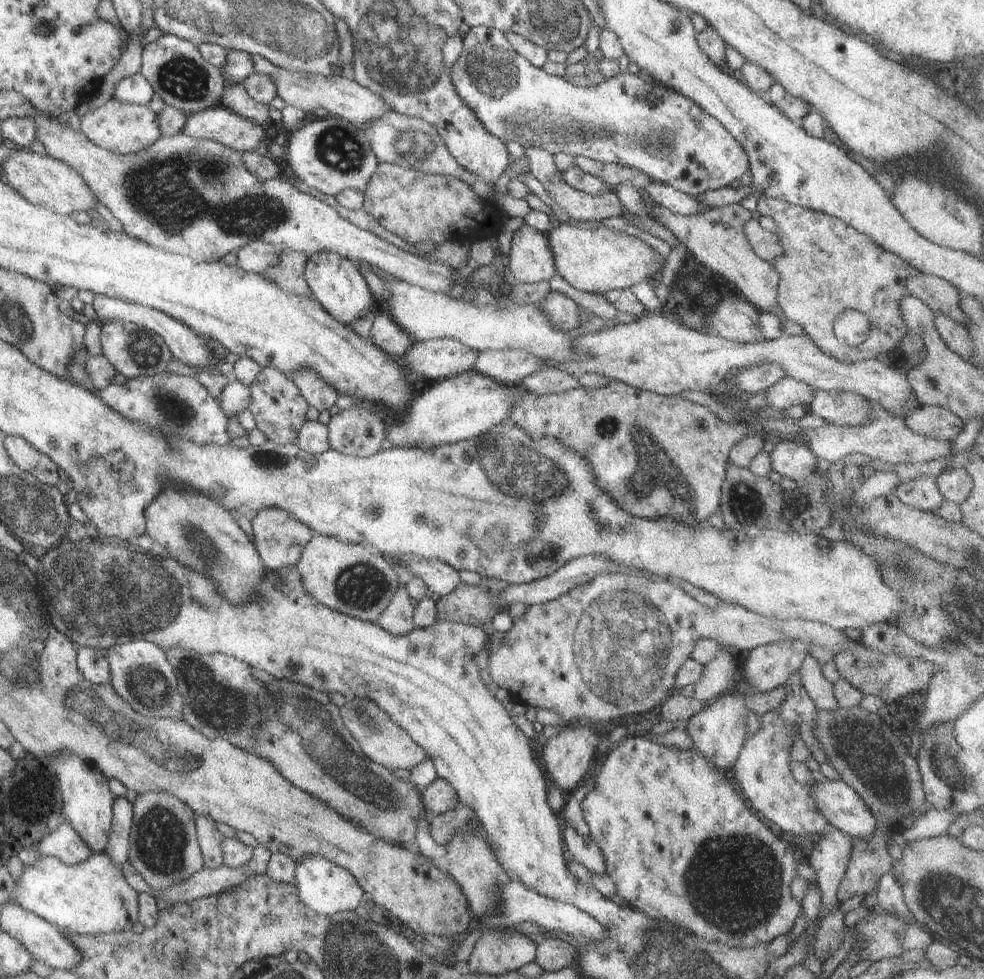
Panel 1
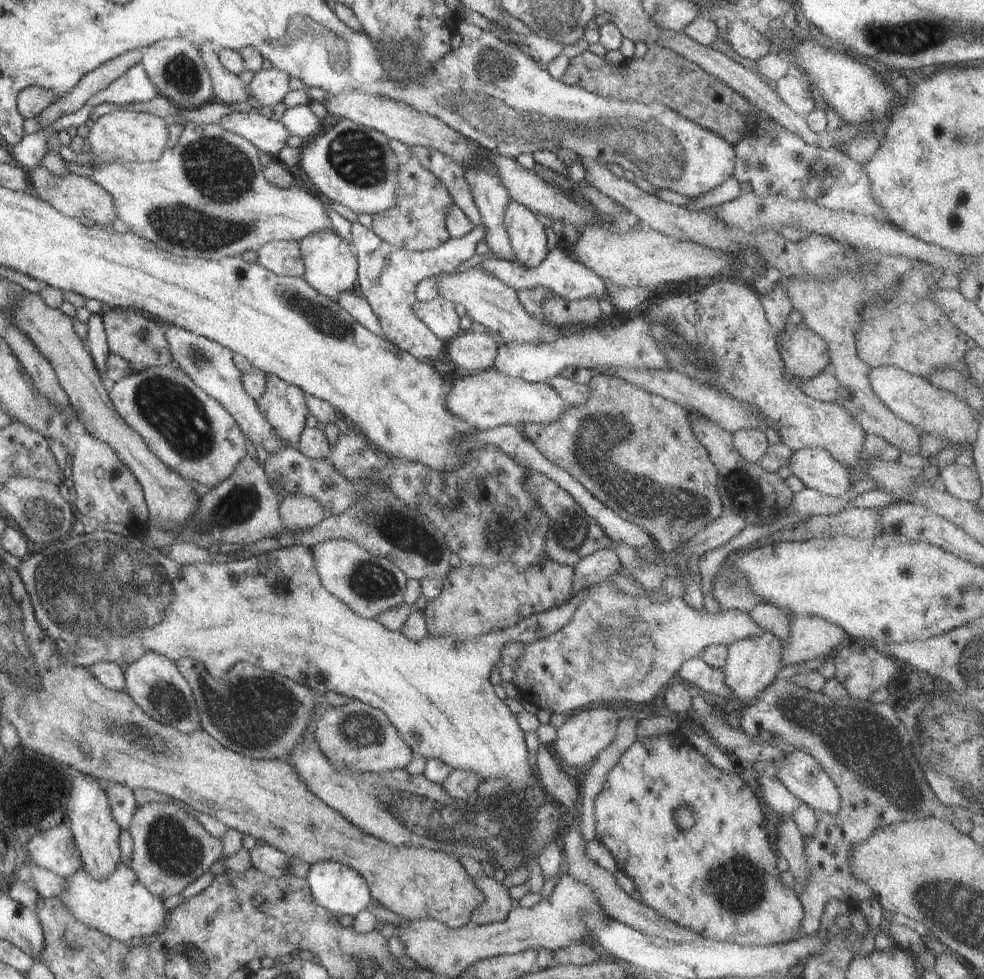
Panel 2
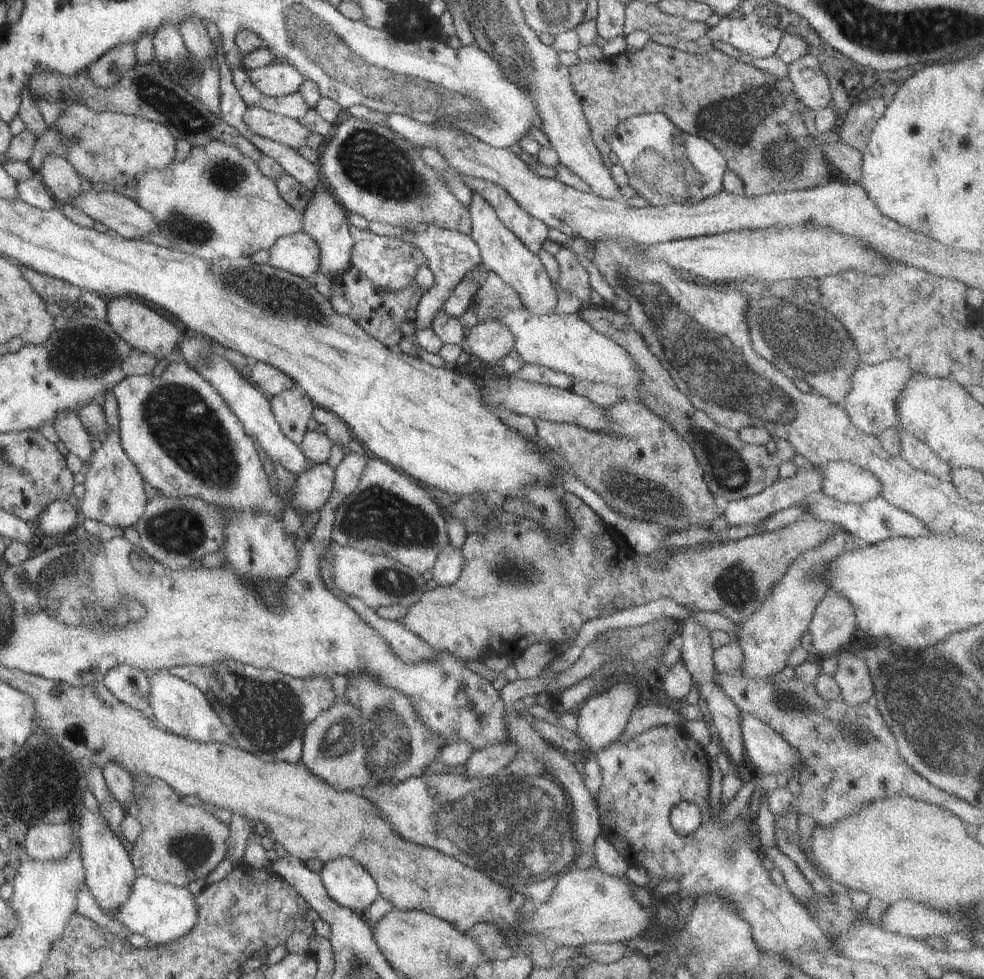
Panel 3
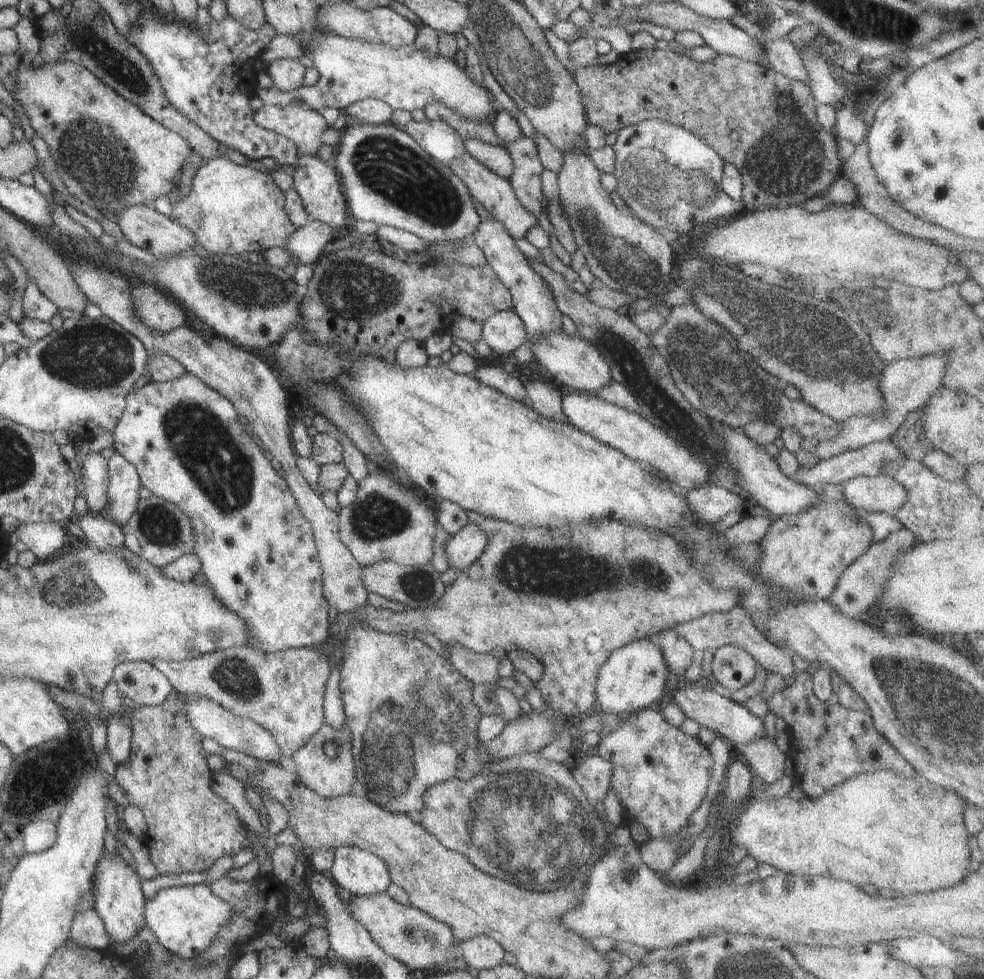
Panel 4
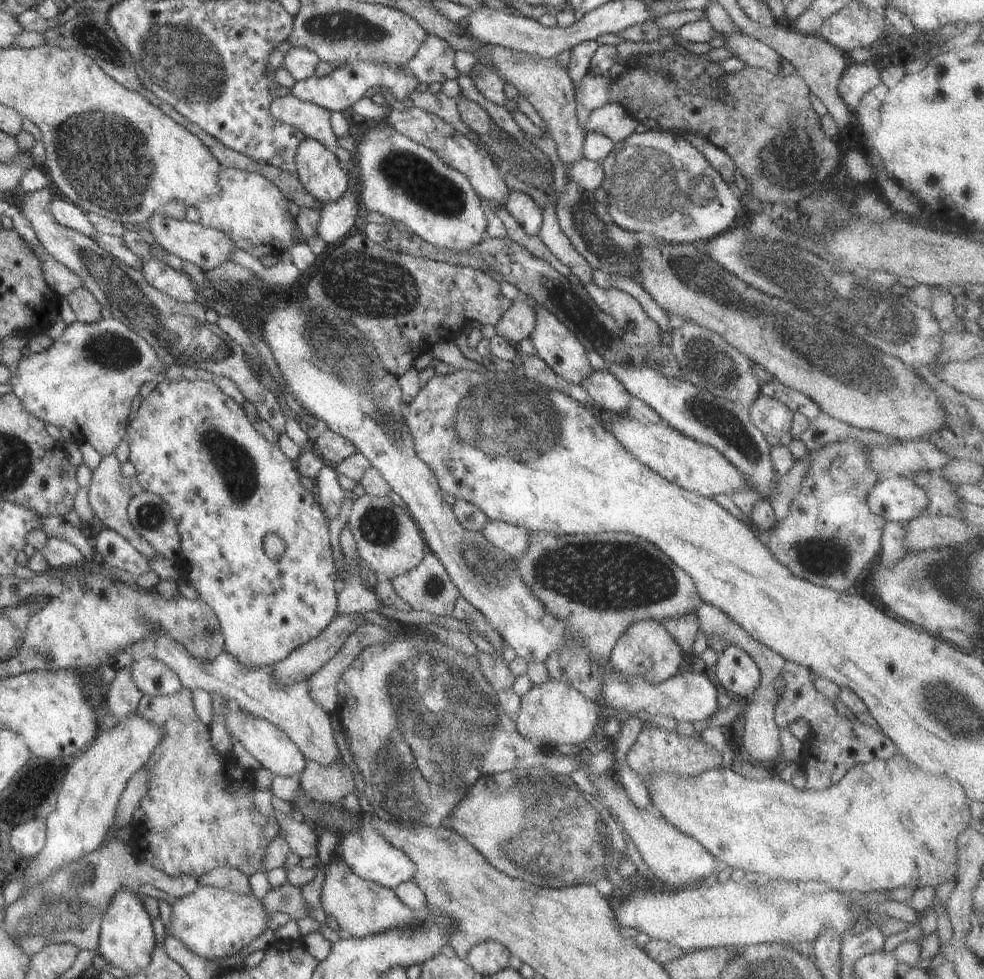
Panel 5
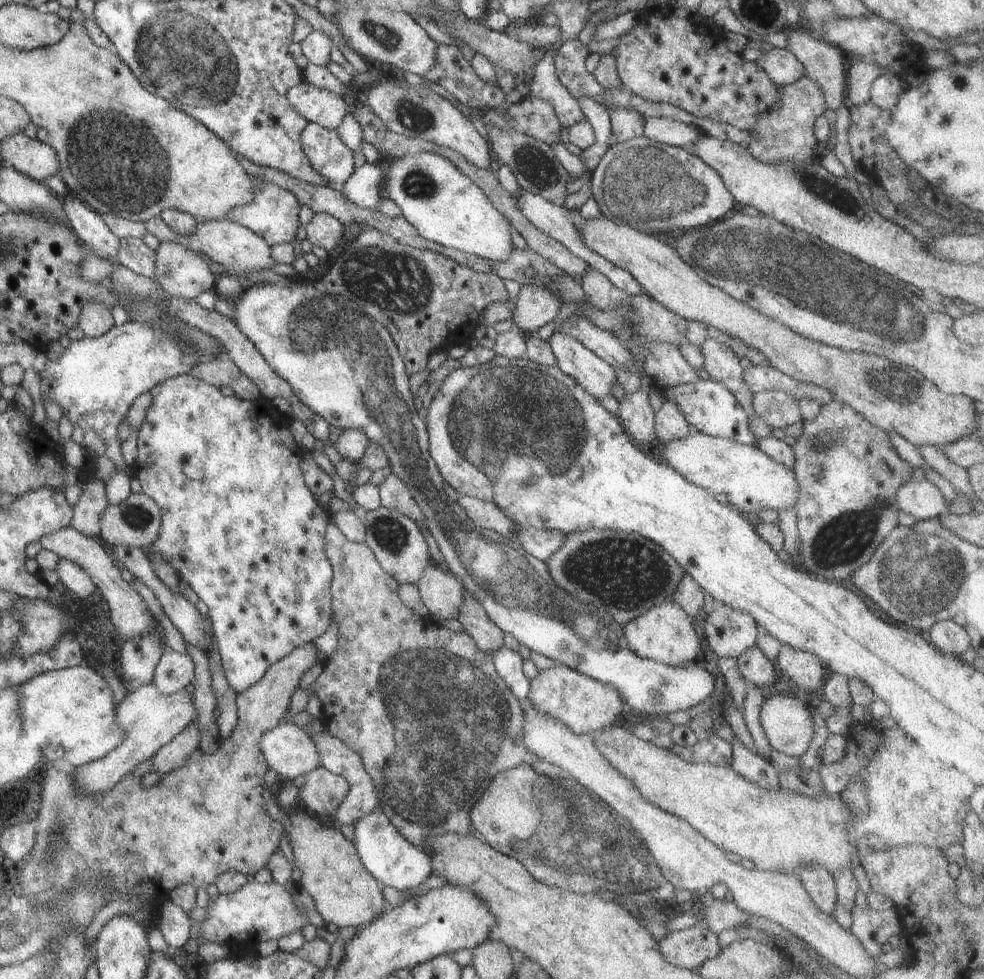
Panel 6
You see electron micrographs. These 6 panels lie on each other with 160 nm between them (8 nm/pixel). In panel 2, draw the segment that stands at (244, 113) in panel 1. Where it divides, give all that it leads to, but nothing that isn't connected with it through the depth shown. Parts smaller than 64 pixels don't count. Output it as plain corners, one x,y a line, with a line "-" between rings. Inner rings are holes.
203,42
197,46
197,49
208,69
215,101
222,102
224,105
237,102
247,103
247,93
244,86
245,78
232,74
220,64
216,48
212,43

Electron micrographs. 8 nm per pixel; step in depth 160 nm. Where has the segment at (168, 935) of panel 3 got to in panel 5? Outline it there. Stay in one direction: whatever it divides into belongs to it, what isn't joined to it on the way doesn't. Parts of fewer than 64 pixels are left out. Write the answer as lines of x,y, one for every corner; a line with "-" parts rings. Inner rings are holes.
200,885
193,893
171,905
173,913
168,934
176,937
187,949
214,961
240,952
244,946
264,934
272,916
252,892
239,895
218,887

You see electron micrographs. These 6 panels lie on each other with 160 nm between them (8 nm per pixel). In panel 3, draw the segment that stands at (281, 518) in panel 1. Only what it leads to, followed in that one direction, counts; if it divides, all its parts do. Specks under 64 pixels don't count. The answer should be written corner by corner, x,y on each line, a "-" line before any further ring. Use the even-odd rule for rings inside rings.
328,463
314,464
296,480
293,504
307,516
323,508
331,495
335,481
335,470

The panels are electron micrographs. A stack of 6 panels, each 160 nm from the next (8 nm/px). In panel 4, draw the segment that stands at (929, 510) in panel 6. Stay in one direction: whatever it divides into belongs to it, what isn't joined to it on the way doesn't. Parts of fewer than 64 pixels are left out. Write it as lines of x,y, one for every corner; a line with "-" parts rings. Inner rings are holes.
859,476
843,485
845,499
858,511
886,513
894,518
908,500
907,490
894,478

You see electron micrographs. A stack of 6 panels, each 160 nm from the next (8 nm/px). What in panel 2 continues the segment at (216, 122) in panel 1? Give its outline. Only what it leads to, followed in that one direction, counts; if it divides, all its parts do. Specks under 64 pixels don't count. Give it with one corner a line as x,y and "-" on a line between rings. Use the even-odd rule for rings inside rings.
253,109
223,116
219,125
225,131
241,136
253,144
259,152
266,152
268,155
278,154
291,136
282,121
274,121

